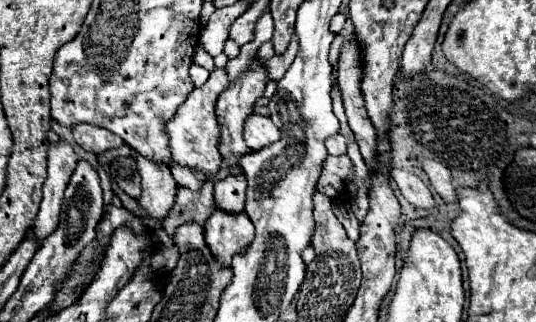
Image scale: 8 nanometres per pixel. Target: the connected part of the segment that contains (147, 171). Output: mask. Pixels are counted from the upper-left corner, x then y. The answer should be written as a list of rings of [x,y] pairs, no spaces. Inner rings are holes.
[[[132,151],[130,157],[134,159],[136,169],[142,177],[142,197],[138,199],[138,203],[150,217],[164,219],[176,197],[176,181],[170,169],[136,151]]]

